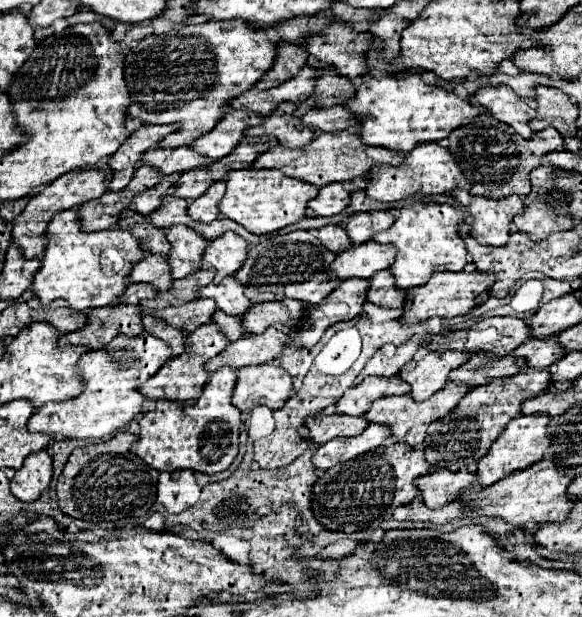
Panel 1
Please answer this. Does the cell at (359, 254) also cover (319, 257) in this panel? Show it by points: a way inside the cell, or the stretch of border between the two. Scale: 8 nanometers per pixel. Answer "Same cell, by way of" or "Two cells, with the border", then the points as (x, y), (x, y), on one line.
Two cells, with the border (336, 254), (336, 258), (334, 259), (333, 264), (331, 264), (330, 268), (327, 270), (329, 276), (336, 279)

